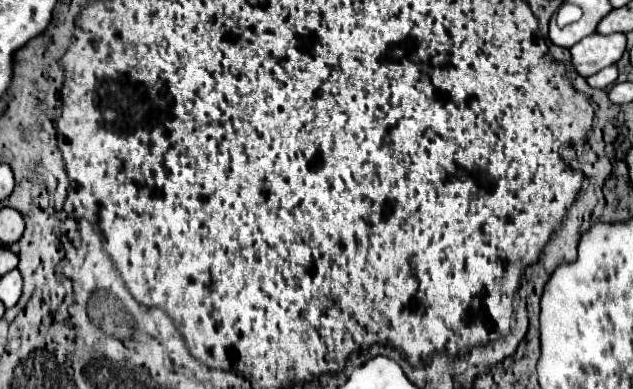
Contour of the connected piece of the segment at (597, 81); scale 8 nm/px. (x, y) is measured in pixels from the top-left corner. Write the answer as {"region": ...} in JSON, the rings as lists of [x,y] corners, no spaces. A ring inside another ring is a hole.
{"region":[[[607,66],[607,68],[599,70],[597,74],[593,74],[591,78],[587,78],[587,84],[591,88],[599,88],[599,90],[607,90],[615,82],[617,82],[617,66]]]}

